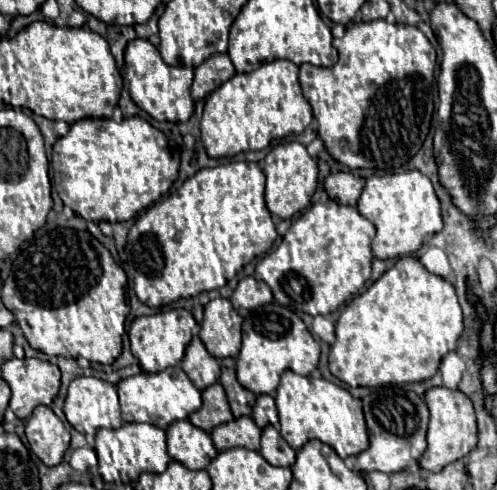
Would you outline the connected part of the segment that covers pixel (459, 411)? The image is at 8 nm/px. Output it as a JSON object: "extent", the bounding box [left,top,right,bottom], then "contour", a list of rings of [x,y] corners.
{"extent":[420,388,478,472],"contour":[[[430,388],[426,392],[426,404],[430,410],[430,424],[428,424],[428,448],[420,458],[420,466],[428,472],[440,472],[448,464],[464,458],[470,454],[478,444],[478,428],[476,428],[476,412],[472,400],[460,392],[450,388]]]}

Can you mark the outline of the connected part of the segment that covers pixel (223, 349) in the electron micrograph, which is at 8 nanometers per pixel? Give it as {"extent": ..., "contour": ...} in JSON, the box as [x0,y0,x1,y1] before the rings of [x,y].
{"extent":[200,298,242,360],"contour":[[[216,298],[206,304],[200,338],[206,350],[218,360],[238,356],[242,340],[242,318],[232,308],[230,300]]]}

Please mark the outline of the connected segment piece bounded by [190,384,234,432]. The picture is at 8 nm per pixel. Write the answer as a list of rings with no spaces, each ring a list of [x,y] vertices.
[[[212,384],[212,388],[202,390],[202,408],[190,416],[190,422],[204,432],[212,432],[212,428],[232,420],[234,416],[230,412],[224,388],[220,384]]]

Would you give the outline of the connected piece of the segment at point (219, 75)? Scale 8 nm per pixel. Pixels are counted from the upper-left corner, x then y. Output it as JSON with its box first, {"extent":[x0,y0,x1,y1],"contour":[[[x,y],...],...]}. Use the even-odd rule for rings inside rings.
{"extent":[192,54,236,100],"contour":[[[216,54],[204,60],[194,70],[194,84],[192,84],[192,98],[204,100],[208,94],[212,94],[216,88],[220,88],[224,82],[228,82],[236,74],[234,64],[226,54]]]}

